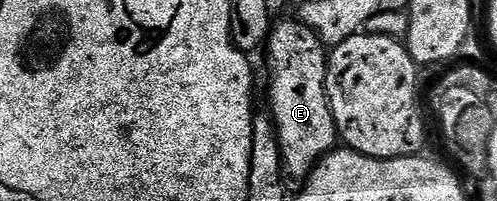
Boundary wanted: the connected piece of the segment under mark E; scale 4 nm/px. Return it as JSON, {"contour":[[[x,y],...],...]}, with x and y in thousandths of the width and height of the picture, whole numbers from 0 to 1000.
{"contour":[[[571,95],[565,114],[561,100],[539,179],[535,259],[539,333],[547,348],[539,512],[547,527],[543,567],[563,692],[573,876],[581,896],[612,900],[628,866],[628,836],[678,726],[680,657],[652,438],[660,338],[656,239],[636,159],[614,114],[588,95]]]}

